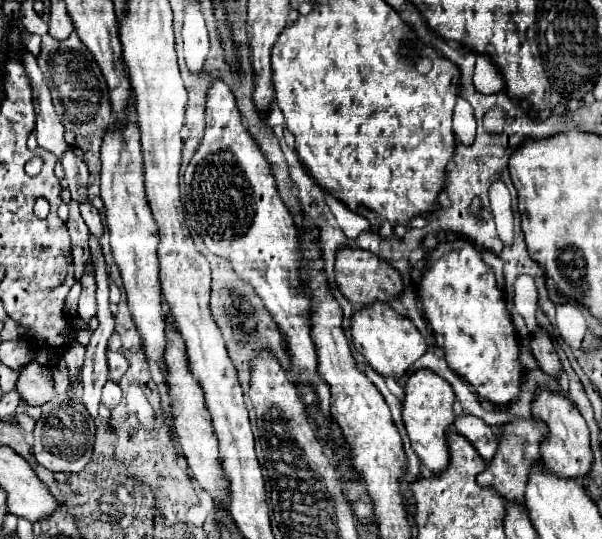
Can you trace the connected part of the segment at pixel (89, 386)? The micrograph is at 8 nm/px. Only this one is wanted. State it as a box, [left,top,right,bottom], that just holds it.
[82,237,114,419]

